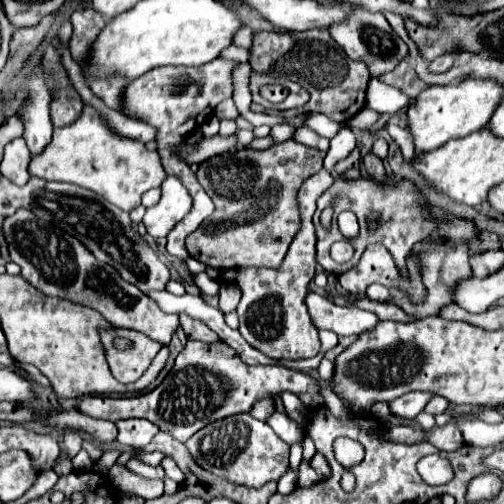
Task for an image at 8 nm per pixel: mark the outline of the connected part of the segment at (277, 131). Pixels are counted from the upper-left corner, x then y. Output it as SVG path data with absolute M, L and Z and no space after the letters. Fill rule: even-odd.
M275 125L275 127L271 129L271 137L273 137L275 143L279 143L279 141L289 141L289 139L293 139L293 129L289 131L287 125Z

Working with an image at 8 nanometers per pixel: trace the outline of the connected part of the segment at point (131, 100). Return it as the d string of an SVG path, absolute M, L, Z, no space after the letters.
M213 59L213 61L205 63L205 67L157 67L155 71L149 71L149 73L141 75L139 79L131 81L123 89L123 95L121 95L121 101L123 101L121 111L127 117L143 121L157 129L155 141L157 141L157 153L161 157L163 169L169 175L175 175L185 185L185 189L189 191L189 195L193 199L191 211L167 235L167 251L181 261L189 259L189 253L185 251L185 237L191 231L195 231L207 215L213 213L213 201L199 187L195 173L179 157L177 149L185 143L185 137L189 133L197 131L203 123L207 123L207 119L213 115L213 109L217 107L219 101L231 97L231 93L233 93L231 69L235 65L237 63L231 63L225 59Z

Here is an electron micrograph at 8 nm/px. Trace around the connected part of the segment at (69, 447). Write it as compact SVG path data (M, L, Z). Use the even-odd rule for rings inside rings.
M75 431L65 433L65 455L73 459L79 453L79 449L81 449L81 441L83 439L81 439L79 433L75 433Z

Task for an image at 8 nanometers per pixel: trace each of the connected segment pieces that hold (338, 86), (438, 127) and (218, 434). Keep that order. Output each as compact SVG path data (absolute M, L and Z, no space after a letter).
M309 29L301 33L275 33L275 31L255 31L253 45L249 49L249 65L255 73L269 73L275 77L289 77L291 81L305 87L311 99L303 109L295 111L269 111L279 117L297 117L307 111L325 113L337 123L349 121L365 105L365 87L369 81L369 71L365 63L353 61L345 51L331 39L325 29Z
M467 79L457 85L429 87L415 97L415 103L407 109L407 129L411 131L415 151L427 153L443 147L449 139L461 139L473 131L479 131L491 119L495 107L503 97L499 83L491 79Z
M249 413L225 417L203 427L185 447L203 469L245 487L261 487L271 479L277 481L289 467L289 445L281 441L267 423L253 419Z

